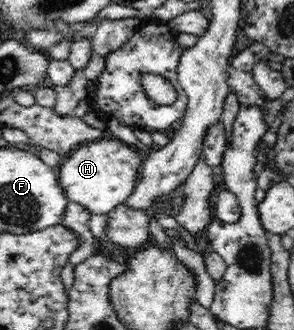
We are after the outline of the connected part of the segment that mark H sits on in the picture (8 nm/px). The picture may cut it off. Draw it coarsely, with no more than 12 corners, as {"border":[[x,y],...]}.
{"border":[[117,140],[59,161],[67,202],[107,215],[131,196],[145,156]]}

